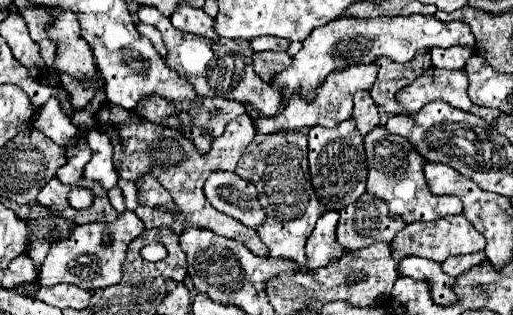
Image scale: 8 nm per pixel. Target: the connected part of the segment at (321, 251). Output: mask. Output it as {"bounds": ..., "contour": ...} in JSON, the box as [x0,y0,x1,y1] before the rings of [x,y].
{"bounds":[307,210,345,270],"contour":[[[327,210],[317,220],[317,226],[307,240],[307,264],[313,270],[317,270],[317,268],[329,264],[329,260],[337,260],[345,254],[341,244],[337,244],[337,236],[335,236],[337,220],[339,220],[339,212]]]}

